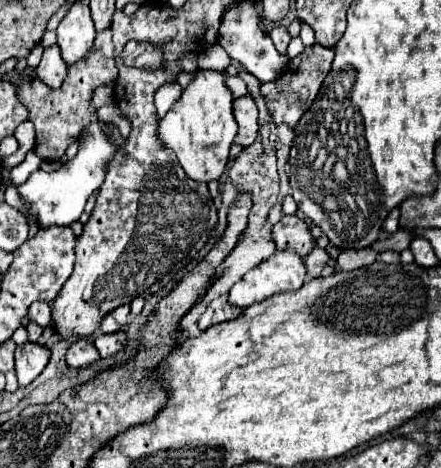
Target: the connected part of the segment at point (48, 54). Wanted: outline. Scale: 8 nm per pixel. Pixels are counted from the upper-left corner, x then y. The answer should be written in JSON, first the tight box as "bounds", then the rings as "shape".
{"bounds":[35,44,67,88],"shape":[[[57,44],[51,48],[45,48],[45,54],[43,54],[39,66],[35,68],[35,74],[49,88],[59,88],[59,84],[63,84],[63,80],[67,76],[67,66],[63,64]]]}

